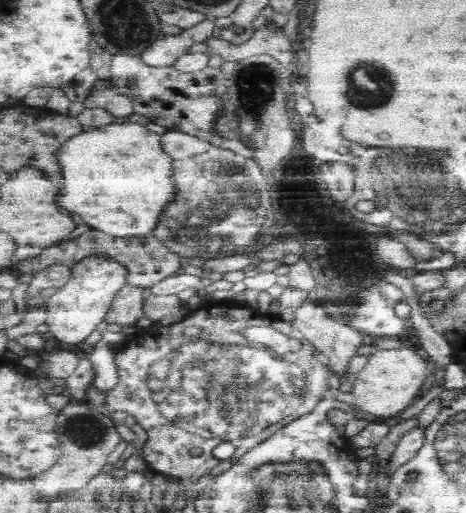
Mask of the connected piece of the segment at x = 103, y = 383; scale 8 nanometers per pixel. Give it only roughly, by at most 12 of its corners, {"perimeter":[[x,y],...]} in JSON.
{"perimeter":[[98,339],[87,356],[90,384],[100,391],[118,380],[114,349]]}

